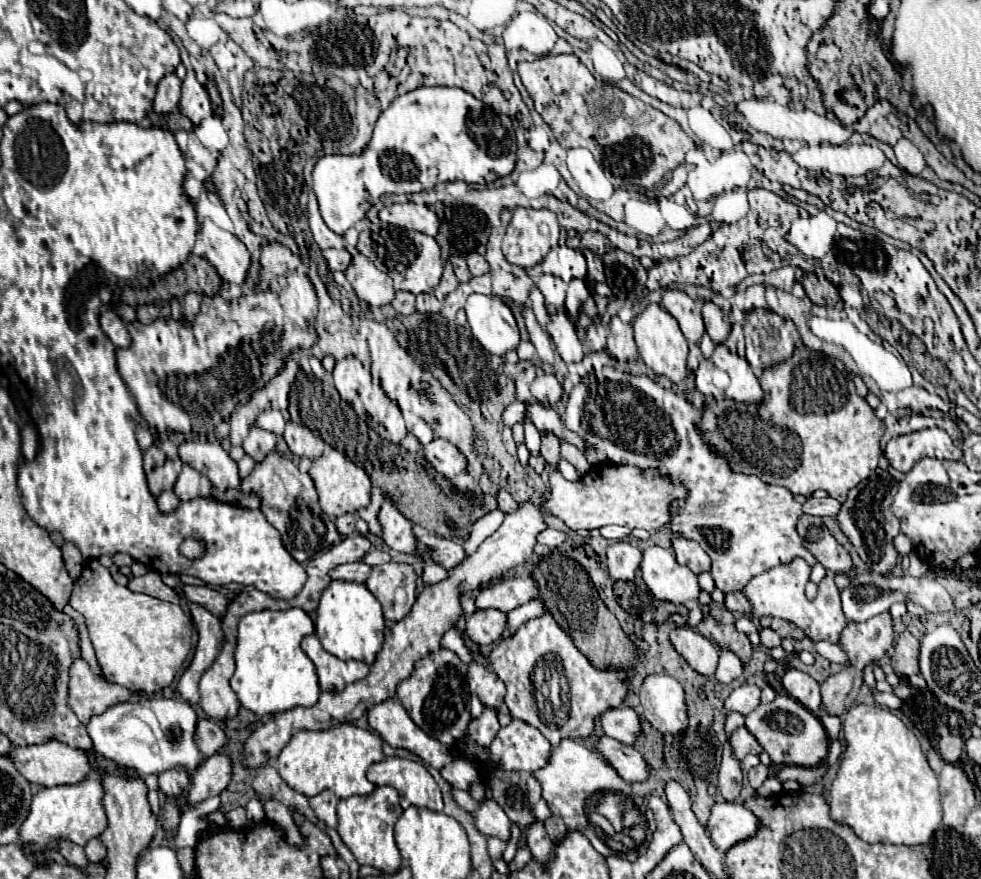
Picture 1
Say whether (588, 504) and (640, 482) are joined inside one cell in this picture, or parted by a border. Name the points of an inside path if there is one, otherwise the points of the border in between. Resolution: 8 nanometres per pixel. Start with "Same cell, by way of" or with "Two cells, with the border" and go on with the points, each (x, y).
Same cell, by way of (597, 505)

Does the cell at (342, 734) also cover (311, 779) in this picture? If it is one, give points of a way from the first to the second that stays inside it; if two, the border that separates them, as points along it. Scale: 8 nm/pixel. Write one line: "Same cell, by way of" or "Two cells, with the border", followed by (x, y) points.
Same cell, by way of (326, 764)

